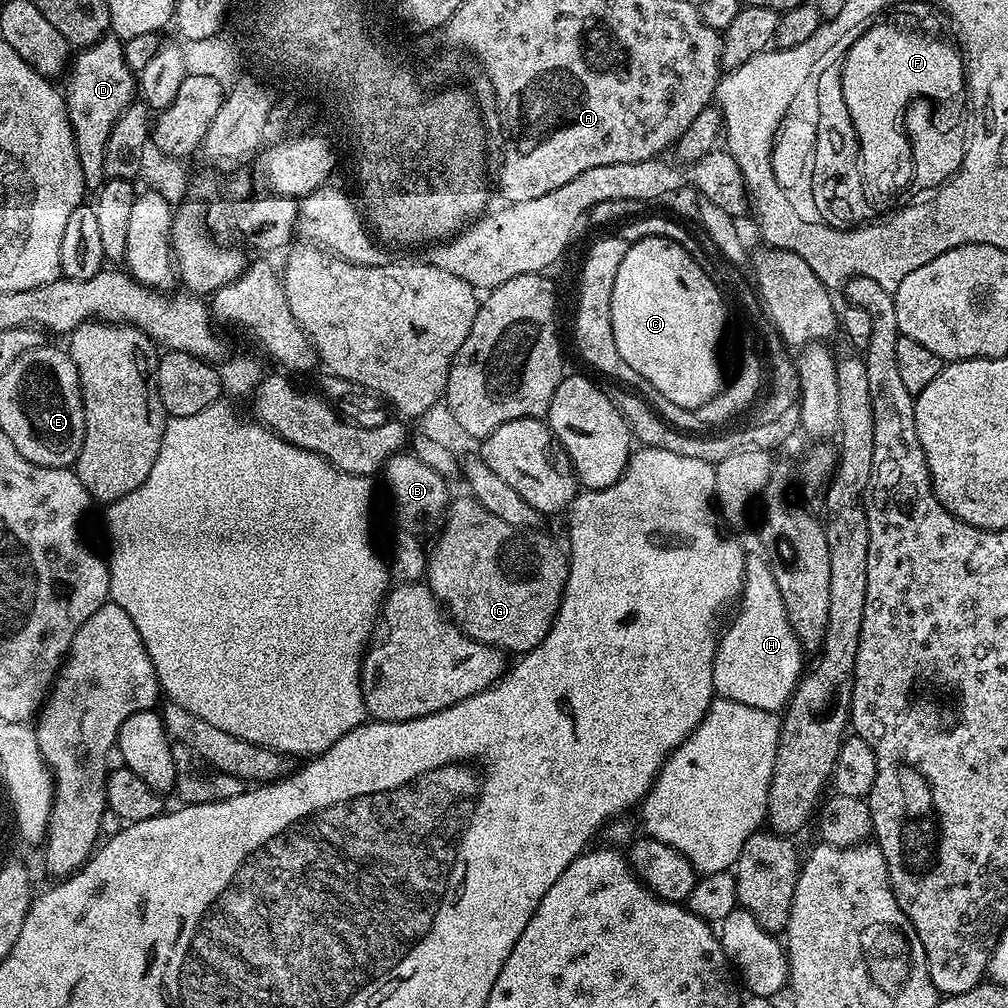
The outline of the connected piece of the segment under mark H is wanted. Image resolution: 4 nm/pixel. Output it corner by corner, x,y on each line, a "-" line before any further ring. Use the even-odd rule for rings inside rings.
756,556
747,557
744,591
739,604
740,613
733,618
725,634
723,631
716,647
712,663
715,695
721,700
742,702
742,706
783,713
805,671
806,652
800,647
800,639
790,626
771,567
767,563
764,565

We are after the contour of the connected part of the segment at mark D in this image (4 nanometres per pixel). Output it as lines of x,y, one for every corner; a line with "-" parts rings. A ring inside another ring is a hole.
103,36
97,44
79,49
67,69
68,85
63,85
64,106
74,134
74,150
78,150
78,166
82,166
84,187
99,190
104,187
102,158
106,158
106,142
118,118
137,99
138,76
126,62
124,45
117,36

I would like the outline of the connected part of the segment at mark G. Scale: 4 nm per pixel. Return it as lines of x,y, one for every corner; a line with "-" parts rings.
468,494
457,496
449,503
443,524
436,545
428,552
426,583
446,609
452,623
472,640
492,644
508,654
534,650
542,638
546,638
564,597
568,581
565,549
561,545
559,548
550,537
543,536
543,531
521,530
510,526
510,522
502,522
502,518
490,514
486,506

